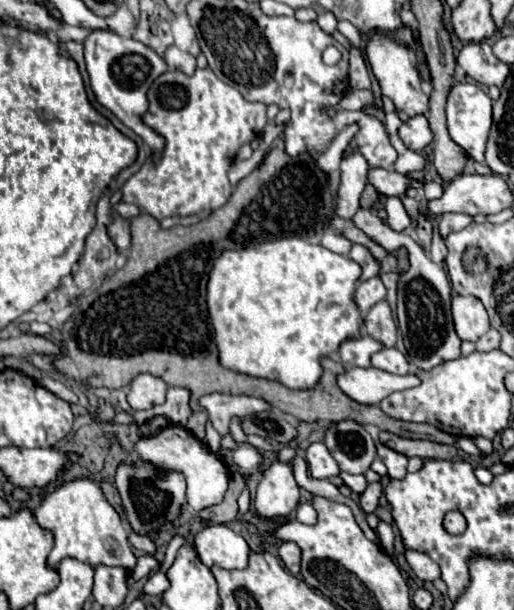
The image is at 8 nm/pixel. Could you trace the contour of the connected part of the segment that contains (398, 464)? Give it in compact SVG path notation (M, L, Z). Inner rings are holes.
M377 442L377 456L387 466L389 478L395 478L395 480L405 478L405 474L407 474L407 458L403 454L393 452L391 448L387 448L381 442Z

